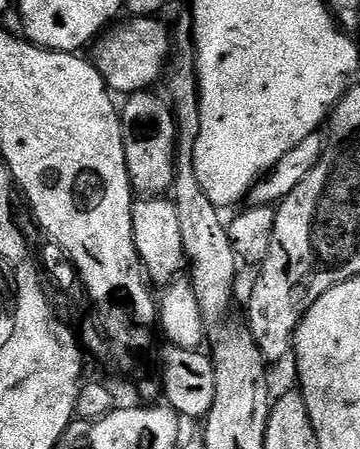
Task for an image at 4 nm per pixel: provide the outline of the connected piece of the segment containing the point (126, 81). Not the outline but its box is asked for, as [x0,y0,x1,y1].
[91,17,171,97]

